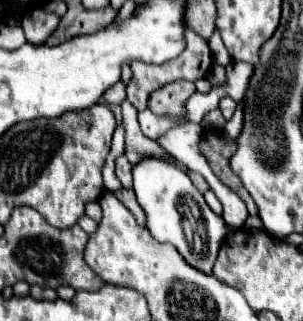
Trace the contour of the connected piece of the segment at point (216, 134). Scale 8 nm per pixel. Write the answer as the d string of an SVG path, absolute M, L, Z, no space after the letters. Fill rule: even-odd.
M205 129L201 133L199 147L201 147L201 153L205 155L205 159L209 161L213 173L245 201L249 215L257 215L257 205L253 203L251 195L243 187L241 179L237 179L237 175L233 175L233 171L229 167L229 159L233 157L233 151L237 151L237 141L227 139L219 129Z

